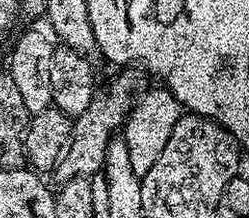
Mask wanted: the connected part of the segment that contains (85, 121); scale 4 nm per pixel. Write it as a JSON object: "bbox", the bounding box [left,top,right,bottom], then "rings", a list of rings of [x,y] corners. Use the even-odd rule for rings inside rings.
{"bbox":[54,72,134,184],"rings":[[[128,72],[121,78],[116,78],[108,86],[108,91],[98,92],[90,100],[90,108],[82,112],[74,119],[72,126],[72,139],[60,162],[56,165],[54,177],[57,183],[63,184],[75,178],[88,178],[93,174],[99,174],[104,168],[104,156],[109,142],[114,135],[123,127],[128,120],[128,113],[134,105],[134,94],[132,98],[132,78]]]}

